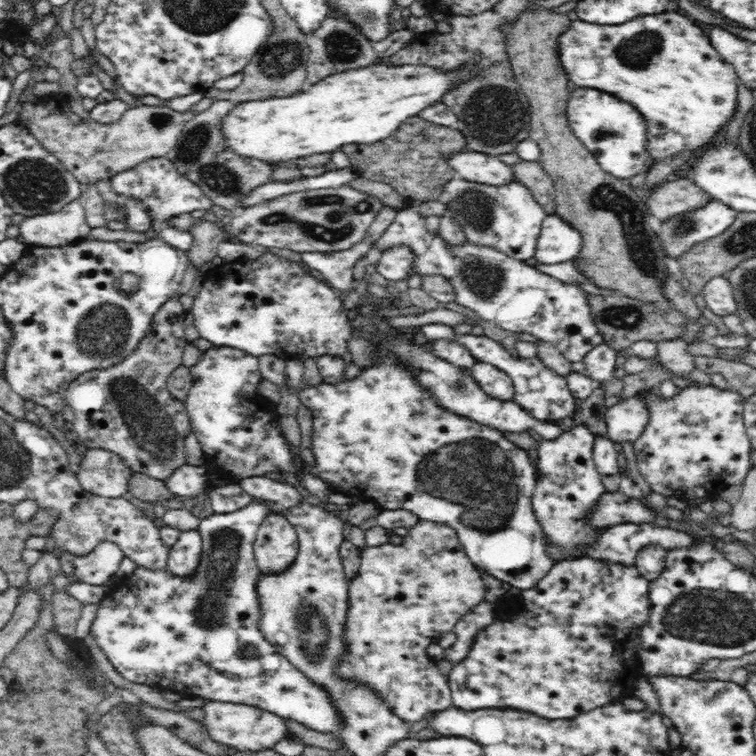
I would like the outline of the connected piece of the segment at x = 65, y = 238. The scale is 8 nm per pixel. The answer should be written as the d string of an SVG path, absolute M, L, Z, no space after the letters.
M74 198L56 213L26 217L19 227L25 244L50 248L75 245L88 239L92 230L79 198Z

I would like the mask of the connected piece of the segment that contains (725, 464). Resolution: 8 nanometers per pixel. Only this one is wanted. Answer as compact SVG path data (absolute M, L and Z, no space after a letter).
M694 383L691 386L681 388L678 395L674 395L669 399L662 397L658 391L649 389L640 392L643 394L643 401L649 408L649 420L644 427L642 434L633 442L633 448L636 456L636 464L638 472L643 476L644 480L648 482L652 491L662 494L662 496L668 497L669 500L682 505L684 508L688 508L688 500L692 498L711 498L716 497L720 491L726 486L734 486L734 484L743 484L746 475L748 474L750 466L750 450L752 450L751 440L746 432L746 425L743 421L743 410L745 404L745 398L738 392L731 389L719 389L714 385L699 385Z

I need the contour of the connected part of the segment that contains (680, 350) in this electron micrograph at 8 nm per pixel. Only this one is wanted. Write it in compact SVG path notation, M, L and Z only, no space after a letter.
M681 337L658 341L657 349L660 364L683 378L696 367L694 356L686 351L687 346L687 342L684 342Z

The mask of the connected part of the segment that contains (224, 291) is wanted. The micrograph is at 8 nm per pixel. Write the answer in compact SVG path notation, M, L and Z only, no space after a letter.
M267 251L251 260L240 258L224 264L220 274L218 268L199 279L201 286L194 297L191 313L200 337L209 340L216 347L230 347L246 351L256 358L273 354L281 360L288 357L308 358L332 355L342 358L347 364L353 363L346 343L354 332L343 308L340 294L333 290L325 280L316 279L294 260L277 256L275 251Z

